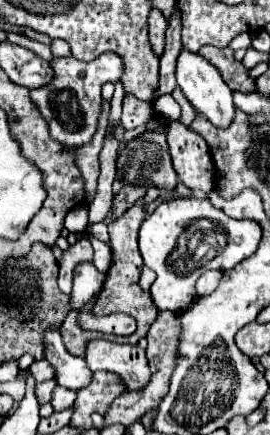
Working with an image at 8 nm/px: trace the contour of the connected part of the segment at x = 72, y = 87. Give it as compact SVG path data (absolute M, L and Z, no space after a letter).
M105 53L89 63L77 61L73 55L53 57L49 65L53 67L53 79L49 87L37 87L29 91L33 105L41 111L41 117L49 123L49 133L53 135L53 139L69 147L85 145L91 141L97 129L97 119L101 113L101 85L105 81L111 83L119 81L121 71L125 71L125 63L121 63L119 55Z

